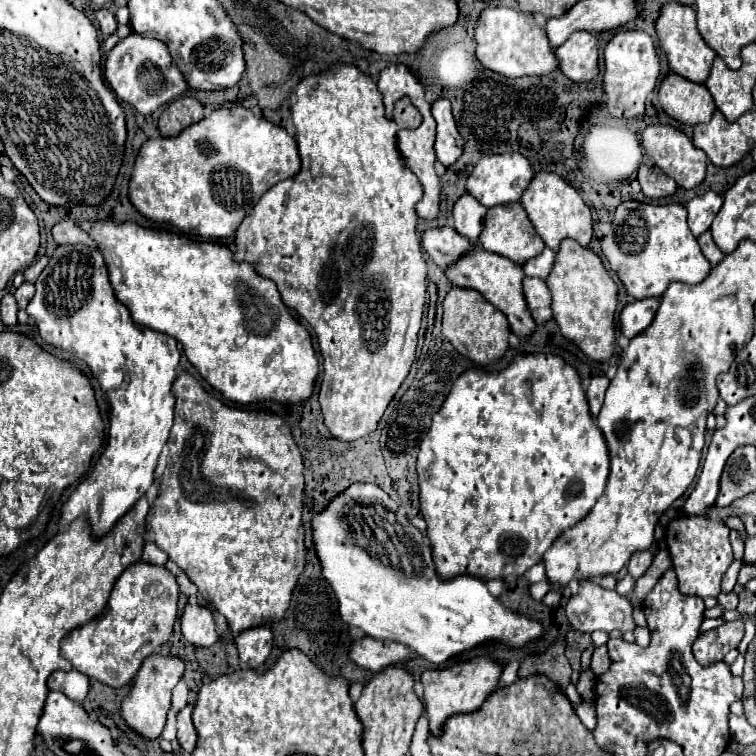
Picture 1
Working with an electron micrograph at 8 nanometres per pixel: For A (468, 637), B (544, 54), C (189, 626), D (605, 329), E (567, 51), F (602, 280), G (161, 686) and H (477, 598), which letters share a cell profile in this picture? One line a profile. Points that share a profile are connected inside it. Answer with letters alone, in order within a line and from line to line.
A H
B
C
D F
E
G

